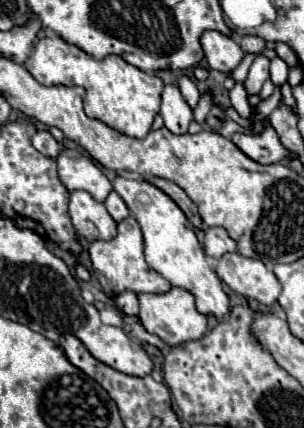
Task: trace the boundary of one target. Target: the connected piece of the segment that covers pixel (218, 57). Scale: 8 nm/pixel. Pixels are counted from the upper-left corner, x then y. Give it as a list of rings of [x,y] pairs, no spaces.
[[[209,30],[201,36],[201,46],[205,50],[205,58],[207,58],[209,66],[213,70],[219,70],[225,74],[229,74],[233,68],[237,68],[237,64],[245,56],[241,46],[233,38],[223,36],[215,30]]]

